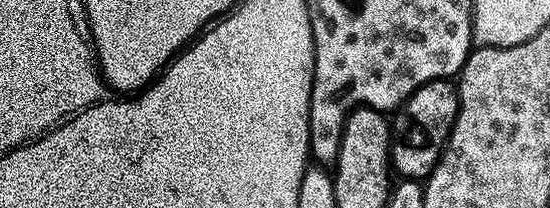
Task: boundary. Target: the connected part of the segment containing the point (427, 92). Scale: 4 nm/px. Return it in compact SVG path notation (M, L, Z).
M453 78L433 79L420 85L400 108L402 119L393 120L392 139L402 147L414 147L414 167L423 173L433 171L450 140L458 116L458 85Z

